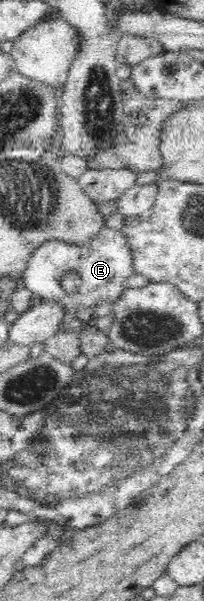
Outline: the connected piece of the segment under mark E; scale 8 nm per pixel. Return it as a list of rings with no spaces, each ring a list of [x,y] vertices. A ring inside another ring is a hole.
[[[104,229],[97,235],[97,237],[91,239],[87,244],[71,244],[65,241],[51,240],[41,244],[30,258],[28,267],[23,273],[24,286],[32,293],[36,293],[42,297],[42,299],[57,300],[57,302],[63,302],[65,308],[67,308],[67,319],[61,323],[59,331],[65,331],[65,329],[72,329],[81,333],[83,321],[80,321],[76,313],[79,312],[79,307],[92,307],[94,308],[101,303],[107,305],[114,304],[114,301],[121,295],[121,292],[125,289],[123,287],[124,282],[133,275],[133,255],[131,253],[130,245],[127,244],[125,236],[121,231],[115,231],[115,229]],[[70,274],[77,274],[77,278],[80,279],[78,286],[74,290],[67,290],[63,286],[63,278]]]

